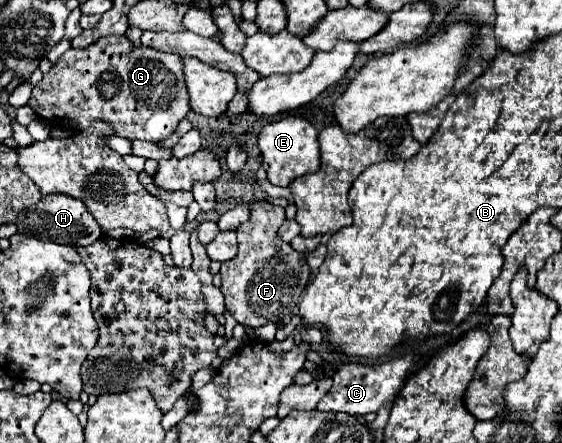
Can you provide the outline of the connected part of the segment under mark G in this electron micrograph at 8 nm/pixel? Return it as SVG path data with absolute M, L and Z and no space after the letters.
M122 34L104 36L88 48L70 48L34 86L28 106L44 122L58 122L64 128L84 130L94 120L106 120L114 126L118 136L148 142L162 142L164 138L168 138L176 130L178 122L184 120L190 112L182 58L148 46L134 46Z

